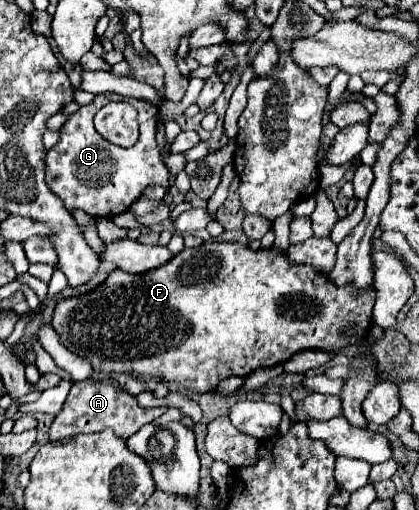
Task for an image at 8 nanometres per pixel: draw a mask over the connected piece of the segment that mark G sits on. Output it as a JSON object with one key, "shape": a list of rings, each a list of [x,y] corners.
{"shape":[[[100,93],[90,105],[84,105],[74,115],[70,115],[66,125],[60,129],[60,141],[46,155],[48,189],[52,189],[52,193],[62,199],[68,211],[80,209],[92,217],[114,217],[128,211],[128,207],[144,193],[148,185],[168,187],[168,169],[162,163],[156,145],[158,107],[148,101],[134,99],[140,121],[140,137],[134,147],[124,149],[100,137],[92,123],[96,111],[110,101],[124,101],[124,97],[116,93]]]}

